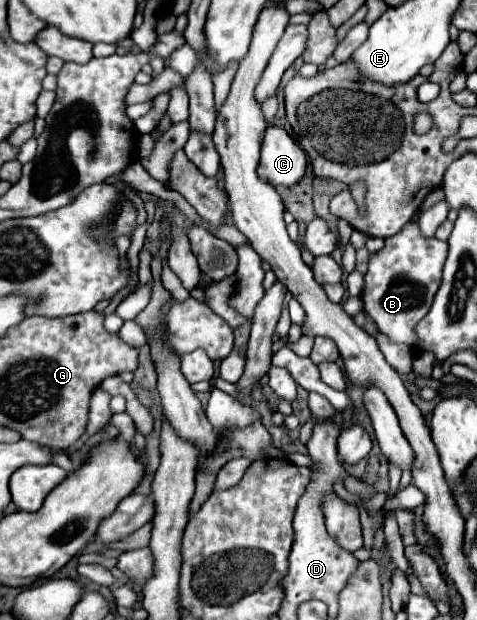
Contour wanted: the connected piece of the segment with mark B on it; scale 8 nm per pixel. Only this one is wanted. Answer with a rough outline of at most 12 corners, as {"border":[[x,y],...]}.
{"border":[[416,221],[370,257],[364,313],[416,347],[448,243]]}

